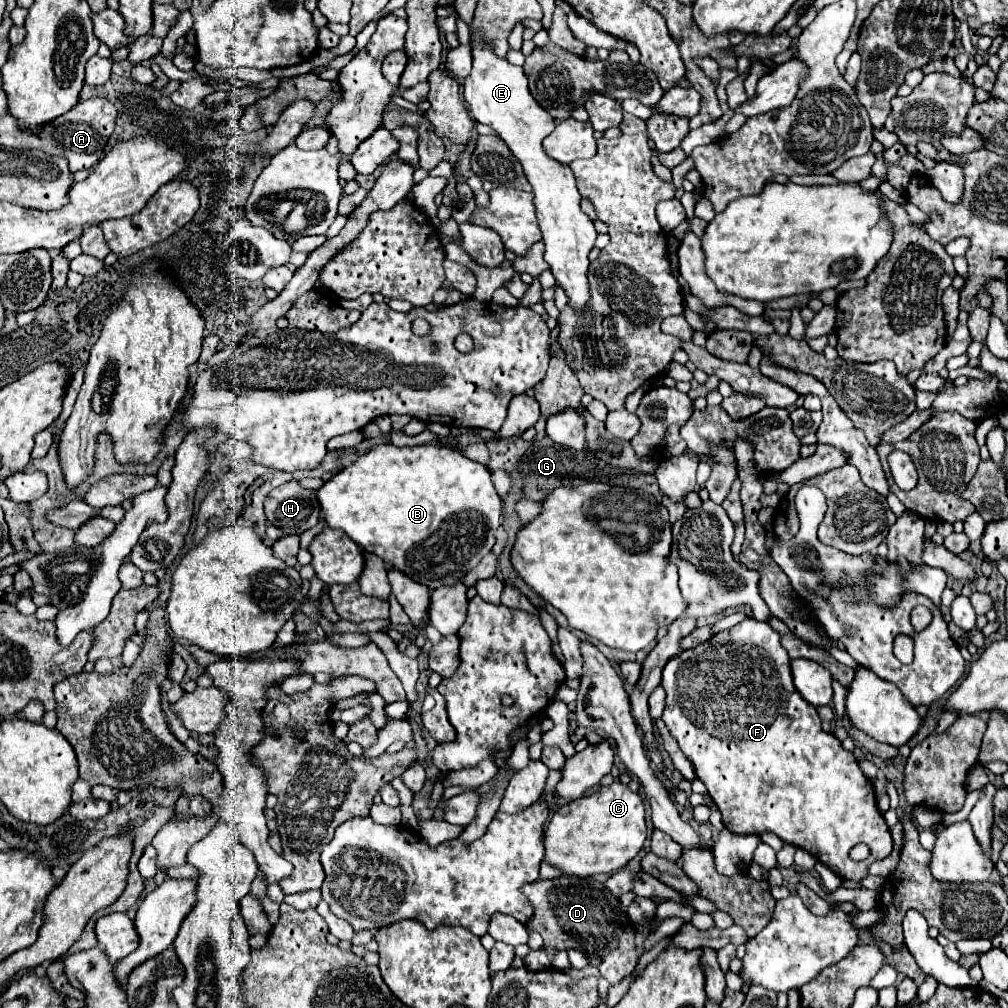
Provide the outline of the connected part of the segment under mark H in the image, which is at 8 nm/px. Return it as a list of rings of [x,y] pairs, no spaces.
[[[297,481],[283,483],[265,499],[265,517],[287,535],[301,535],[319,521],[319,499],[315,491],[303,489]]]

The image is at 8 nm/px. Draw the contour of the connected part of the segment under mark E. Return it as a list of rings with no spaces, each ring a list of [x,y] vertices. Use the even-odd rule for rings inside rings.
[[[473,35],[471,45],[473,69],[463,83],[463,95],[469,111],[475,121],[493,127],[523,165],[525,177],[533,185],[533,205],[545,243],[545,261],[551,265],[555,281],[565,289],[569,305],[577,313],[583,313],[589,301],[589,251],[593,249],[597,231],[593,227],[593,221],[579,207],[581,199],[571,169],[551,159],[543,151],[541,141],[555,129],[555,119],[543,107],[539,107],[539,103],[529,93],[523,67],[515,67],[507,59],[499,59],[493,53],[493,47],[487,45],[479,35]]]

